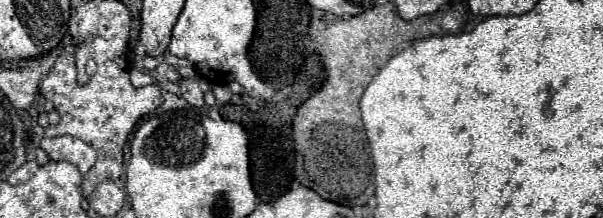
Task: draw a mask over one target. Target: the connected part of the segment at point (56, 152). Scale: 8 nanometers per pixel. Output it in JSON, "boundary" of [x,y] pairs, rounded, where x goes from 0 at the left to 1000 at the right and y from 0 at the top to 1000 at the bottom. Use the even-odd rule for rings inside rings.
{"boundary":[[[96,628],[66,647],[66,683],[76,693],[83,739],[113,739],[126,757],[136,803],[143,803],[159,748],[159,683],[126,628]]]}

